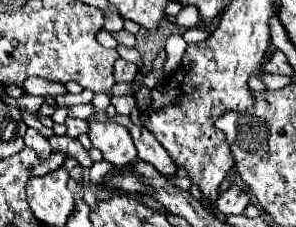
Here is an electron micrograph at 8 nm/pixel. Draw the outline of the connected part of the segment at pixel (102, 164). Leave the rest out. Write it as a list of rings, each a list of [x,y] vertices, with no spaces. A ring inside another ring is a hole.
[[[105,160],[94,163],[90,168],[90,183],[93,183],[94,185],[102,185],[102,182],[105,179],[104,175],[106,175],[112,168],[112,165]]]

